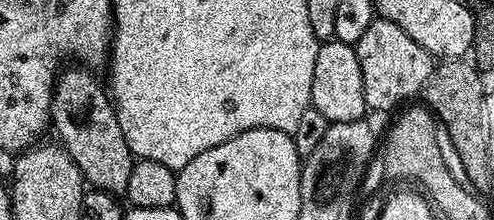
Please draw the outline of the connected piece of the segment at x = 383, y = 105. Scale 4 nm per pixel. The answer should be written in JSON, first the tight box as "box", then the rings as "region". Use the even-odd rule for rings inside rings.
{"box":[355,17,435,111],"region":[[[374,17],[371,28],[367,28],[363,36],[359,36],[355,45],[359,68],[363,68],[365,104],[370,111],[396,111],[402,104],[416,99],[413,97],[416,94],[418,97],[424,91],[425,82],[435,69],[435,62],[430,54],[419,48],[419,44],[415,44],[415,40],[411,40],[411,36],[407,36],[407,32],[399,28],[399,24],[391,24],[391,20]]]}

